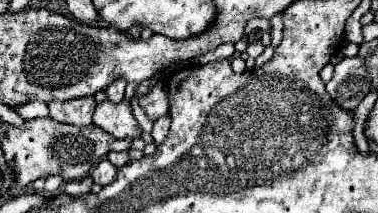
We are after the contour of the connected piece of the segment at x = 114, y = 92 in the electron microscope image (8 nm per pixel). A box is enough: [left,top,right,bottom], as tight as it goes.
[105,81,125,103]

